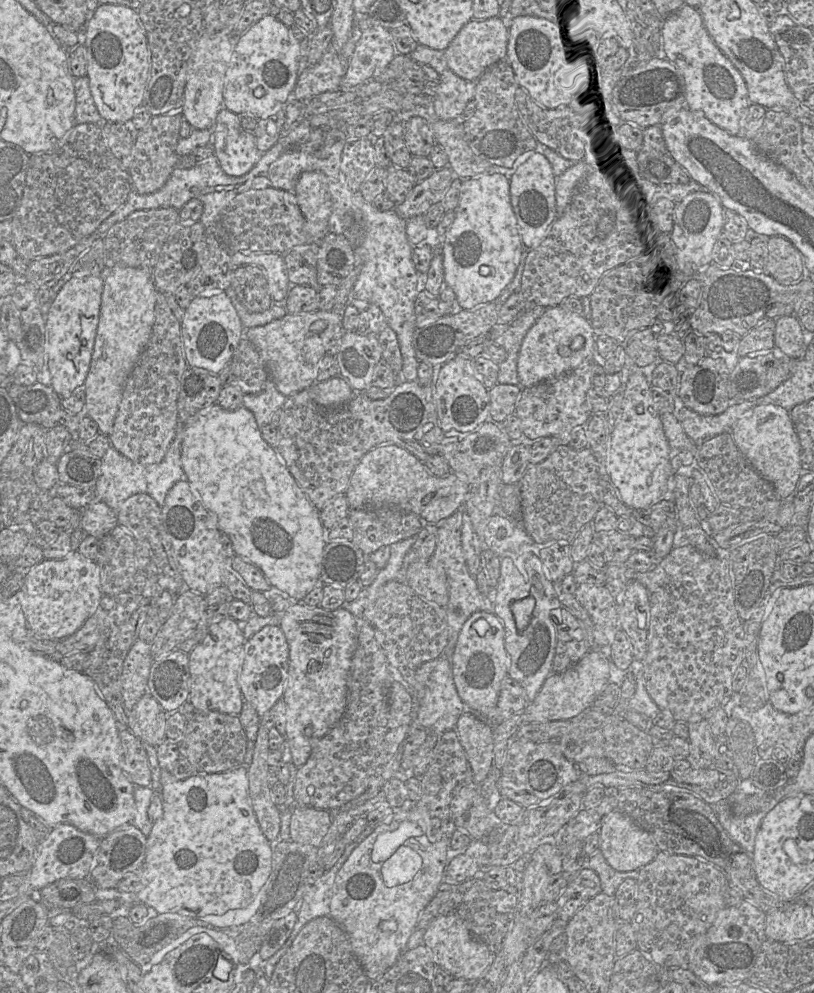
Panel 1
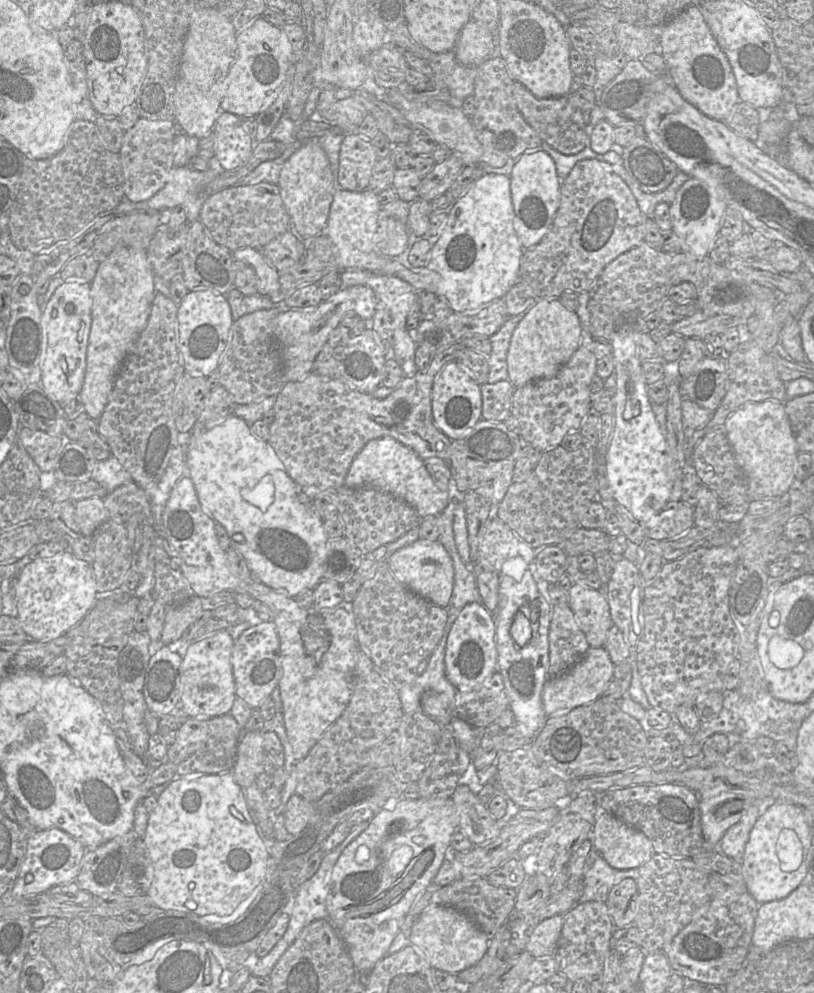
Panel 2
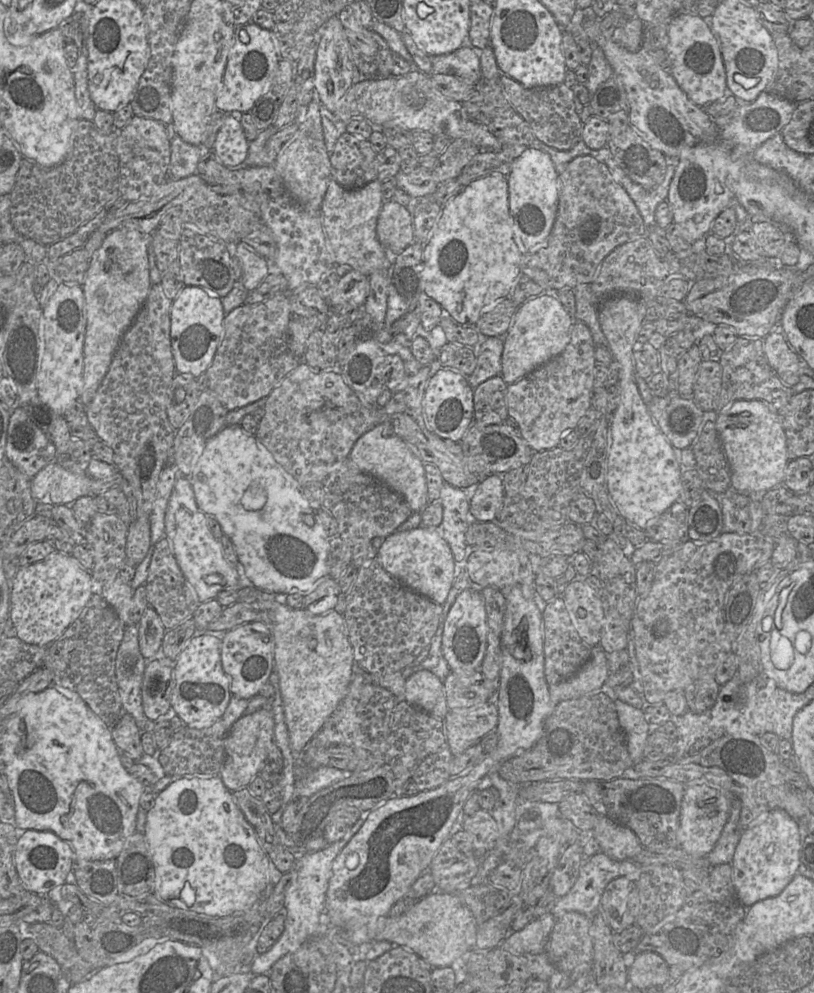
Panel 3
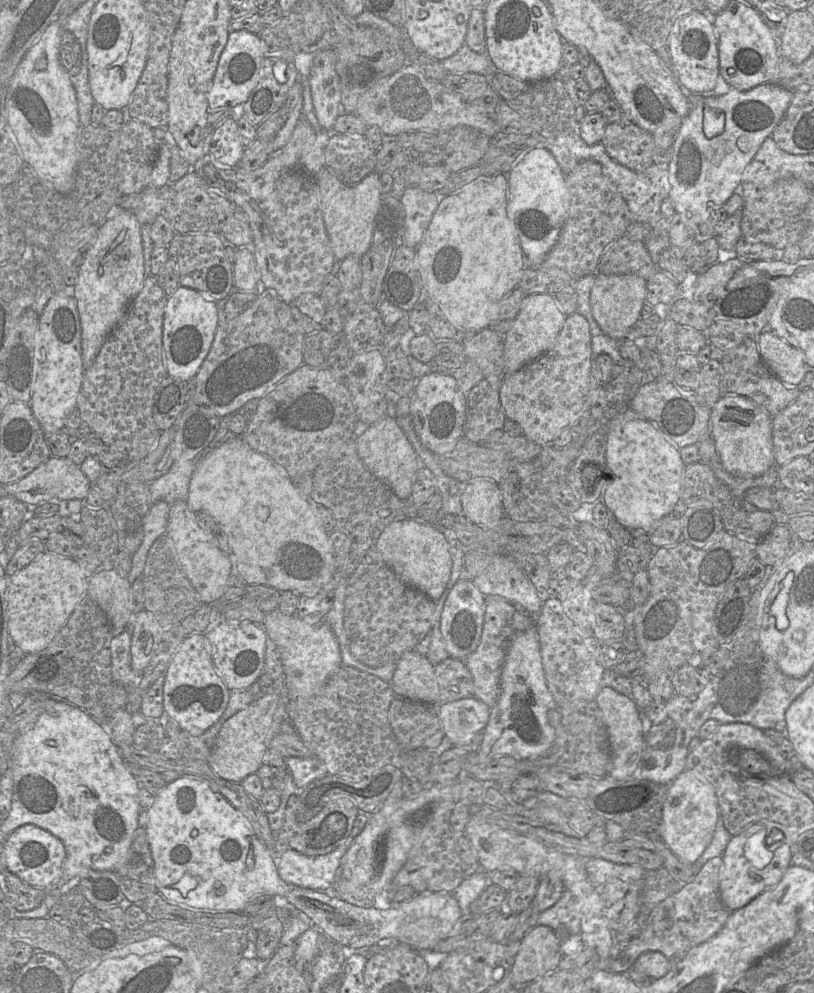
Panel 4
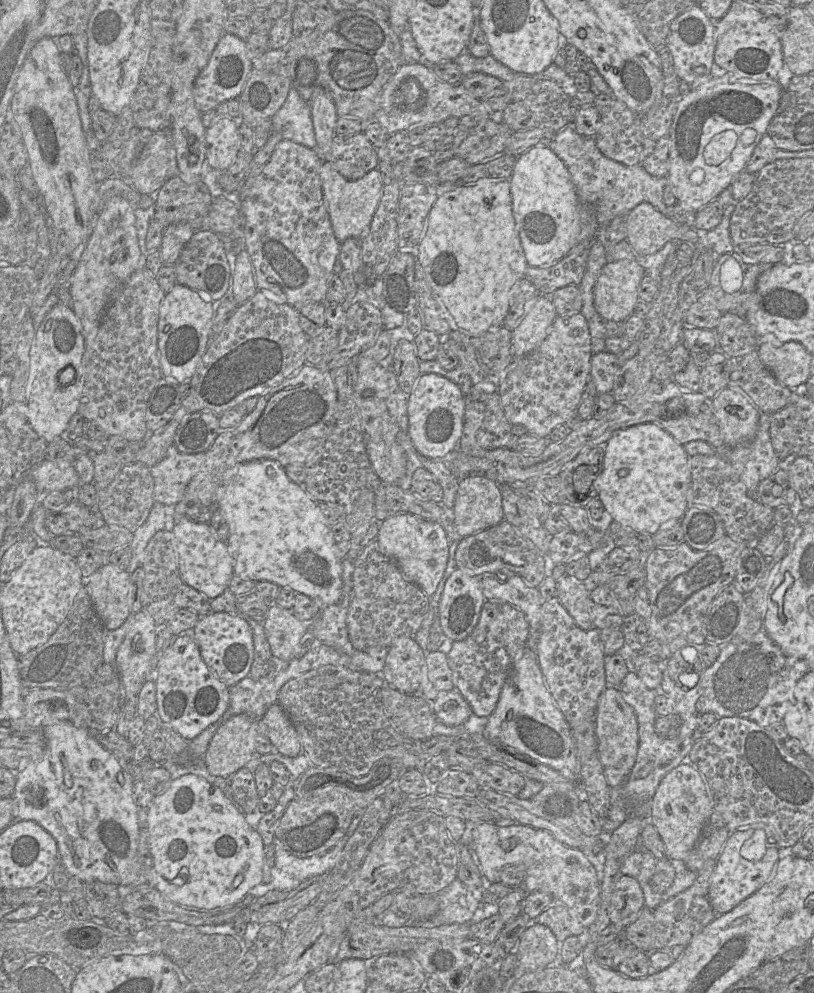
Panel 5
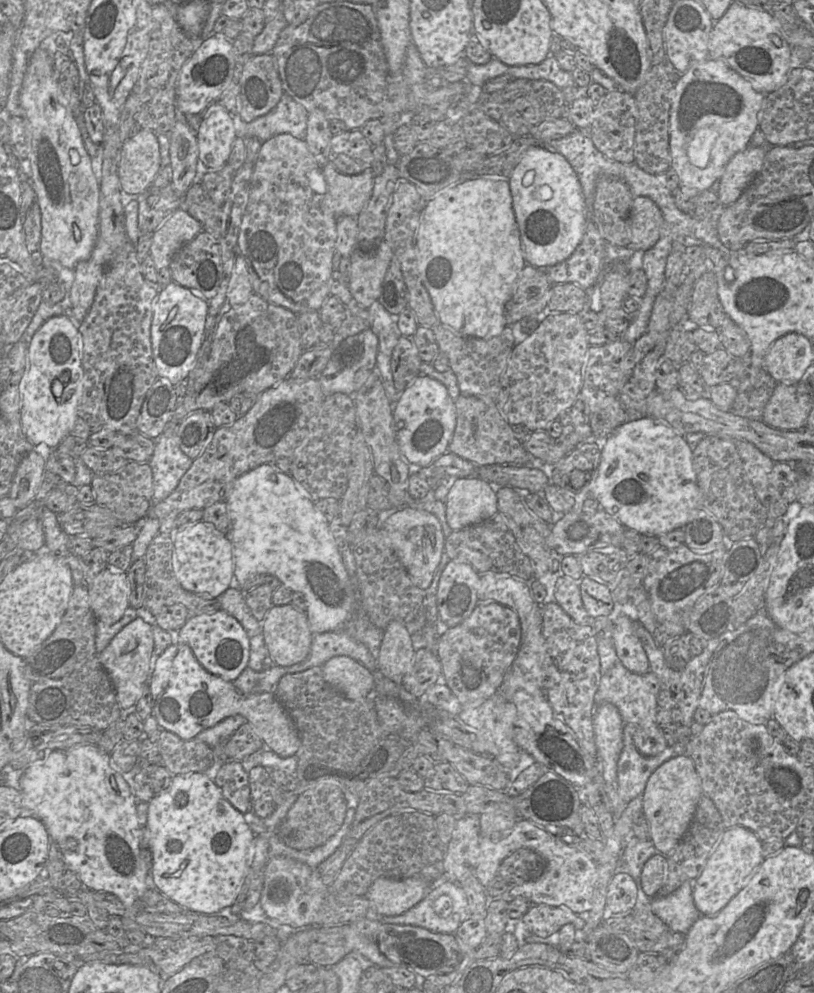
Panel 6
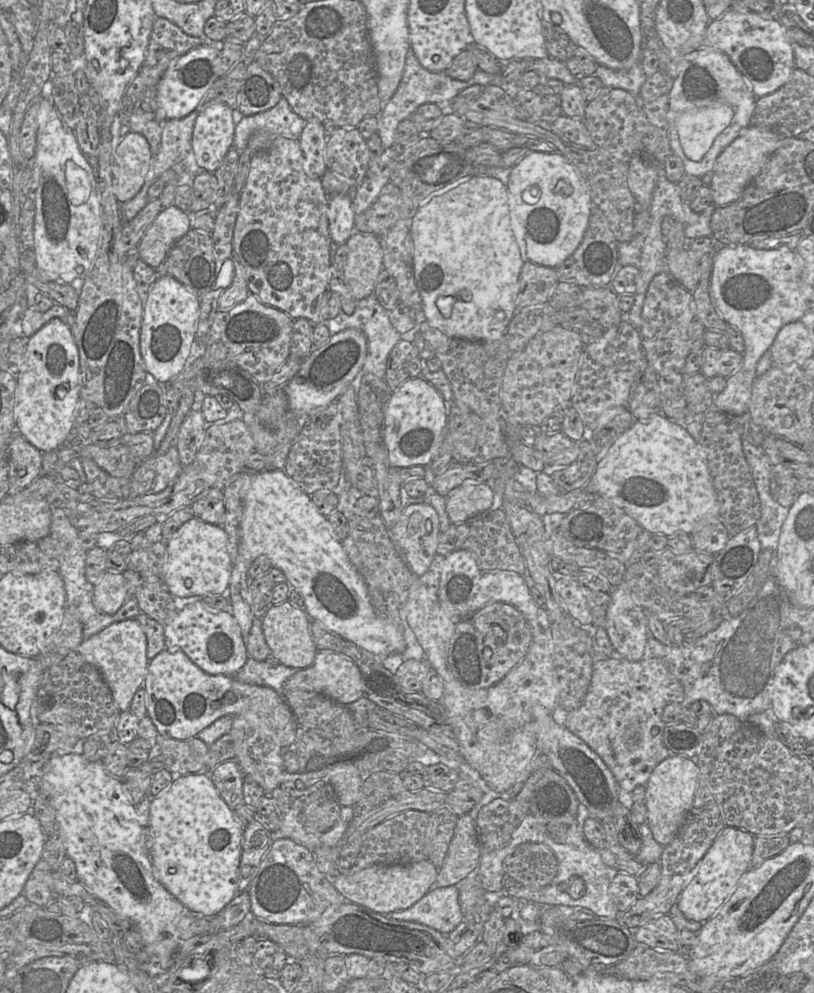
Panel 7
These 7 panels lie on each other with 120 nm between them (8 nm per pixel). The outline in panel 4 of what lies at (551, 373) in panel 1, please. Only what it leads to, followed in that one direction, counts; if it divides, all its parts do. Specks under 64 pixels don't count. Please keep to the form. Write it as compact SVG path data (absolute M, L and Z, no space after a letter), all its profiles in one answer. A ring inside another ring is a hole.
M551 294L526 295L510 330L504 335L504 371L511 373L539 358L555 343L566 315Z

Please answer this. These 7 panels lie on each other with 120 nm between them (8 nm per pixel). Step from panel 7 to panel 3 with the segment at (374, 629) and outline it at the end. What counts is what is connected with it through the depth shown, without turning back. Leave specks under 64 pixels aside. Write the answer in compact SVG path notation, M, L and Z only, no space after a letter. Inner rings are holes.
M225 425L216 435L211 437L199 457L191 475L189 476L198 508L205 515L214 516L220 523L224 535L228 536L234 546L237 558L244 567L246 577L261 590L276 594L301 594L312 592L317 585L329 577L328 559L331 538L325 532L317 511L311 508L302 493L300 484L279 464L267 448L255 437L243 430L240 425Z

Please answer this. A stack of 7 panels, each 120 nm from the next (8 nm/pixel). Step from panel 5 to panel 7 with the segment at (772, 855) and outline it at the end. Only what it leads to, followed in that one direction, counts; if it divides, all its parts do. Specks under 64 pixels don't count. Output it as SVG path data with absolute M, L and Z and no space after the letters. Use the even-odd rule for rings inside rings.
M724 827L679 897L677 907L687 919L705 922L723 906L742 877L751 868L754 838L755 836L742 829Z

